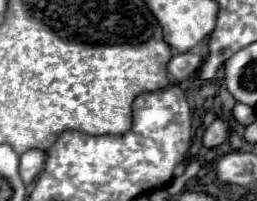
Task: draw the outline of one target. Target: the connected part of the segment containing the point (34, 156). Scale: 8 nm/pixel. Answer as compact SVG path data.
M32 149L32 151L26 151L20 155L20 177L26 185L32 183L44 169L44 157L46 157L46 153L40 149Z

